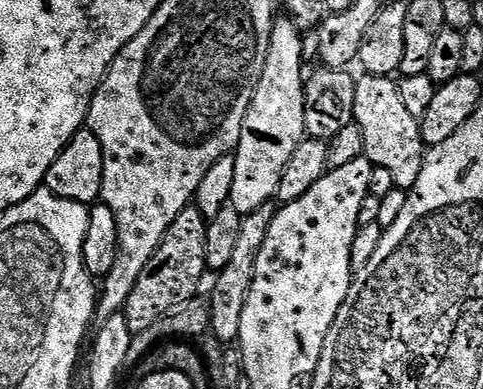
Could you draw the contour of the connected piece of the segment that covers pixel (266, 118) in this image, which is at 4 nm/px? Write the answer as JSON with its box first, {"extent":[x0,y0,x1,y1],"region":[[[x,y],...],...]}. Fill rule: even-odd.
{"extent":[229,17,307,216],"region":[[[276,17],[271,26],[271,47],[267,53],[263,75],[249,104],[249,112],[241,128],[241,140],[233,152],[235,171],[232,175],[233,188],[229,206],[244,216],[260,210],[278,195],[281,176],[307,132],[303,38],[299,33],[301,27],[294,18]]]}

